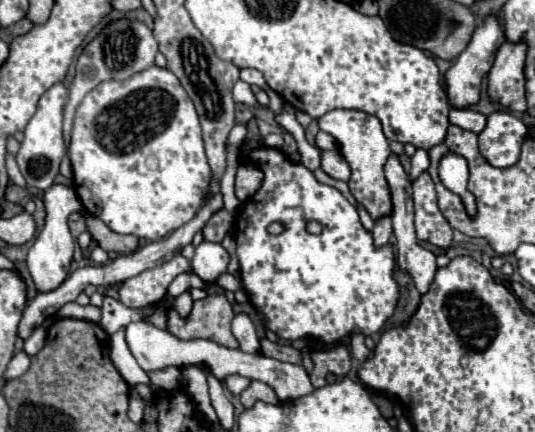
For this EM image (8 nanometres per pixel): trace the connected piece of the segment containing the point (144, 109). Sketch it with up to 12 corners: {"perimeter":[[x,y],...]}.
{"perimeter":[[156,64],[72,124],[84,210],[160,240],[212,180],[194,104]]}

